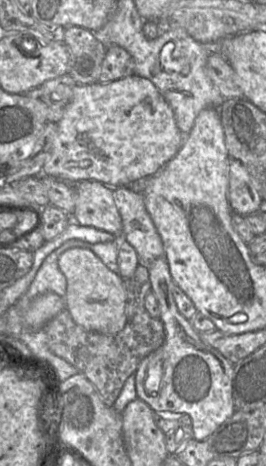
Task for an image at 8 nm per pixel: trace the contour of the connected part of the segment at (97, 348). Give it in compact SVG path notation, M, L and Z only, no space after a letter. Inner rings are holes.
M140 264L131 277L124 279L128 322L120 332L108 335L87 331L73 321L66 309L44 327L49 350L83 373L94 385L103 402L110 407L113 407L125 381L135 373L141 360L165 342L163 323L159 318L150 316L145 306L145 298L151 291L148 265Z

